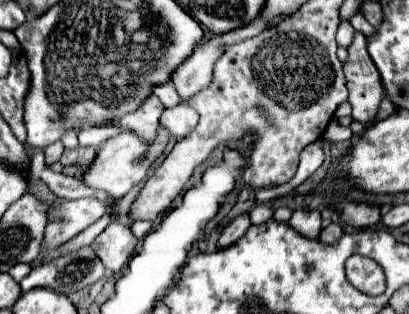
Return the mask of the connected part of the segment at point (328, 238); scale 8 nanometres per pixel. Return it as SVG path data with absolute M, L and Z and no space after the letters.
M331 224L331 226L327 226L323 232L321 232L321 242L323 244L335 244L335 242L339 242L339 238L343 236L345 232L343 232L343 228L339 226L339 224Z

